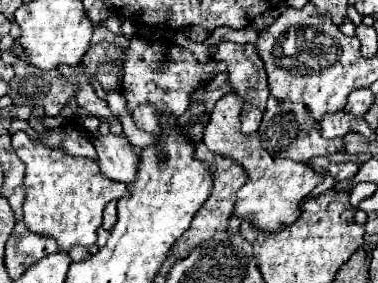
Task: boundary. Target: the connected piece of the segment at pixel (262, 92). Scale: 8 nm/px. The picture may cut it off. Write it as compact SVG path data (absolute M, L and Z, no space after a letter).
M221 42L217 46L217 54L213 56L213 60L227 64L227 74L229 74L227 82L233 88L233 92L239 98L243 98L241 132L243 134L253 134L261 124L261 116L265 112L265 104L267 104L267 98L269 98L269 88L267 88L267 76L263 72L263 62L259 60L259 56L255 56L255 48L251 44L249 44L249 54L247 54L245 46L233 44L233 42Z

